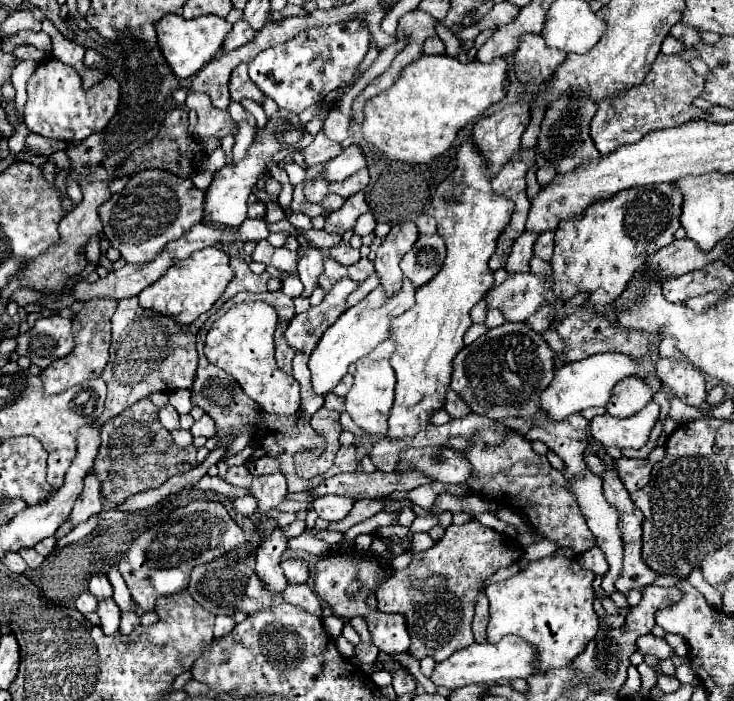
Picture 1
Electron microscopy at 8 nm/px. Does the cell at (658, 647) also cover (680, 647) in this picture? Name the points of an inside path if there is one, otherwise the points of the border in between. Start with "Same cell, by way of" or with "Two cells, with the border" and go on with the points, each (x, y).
Two cells, with the border (664, 638), (667, 641), (667, 644), (671, 646), (675, 654)

